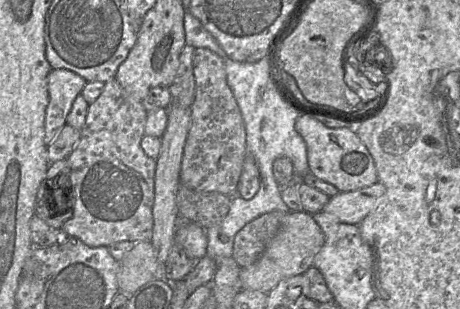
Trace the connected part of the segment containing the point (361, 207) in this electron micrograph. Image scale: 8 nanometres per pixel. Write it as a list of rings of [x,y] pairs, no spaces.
[[[376,181],[367,187],[330,196],[323,210],[334,214],[343,223],[358,224],[384,193],[384,185]]]

